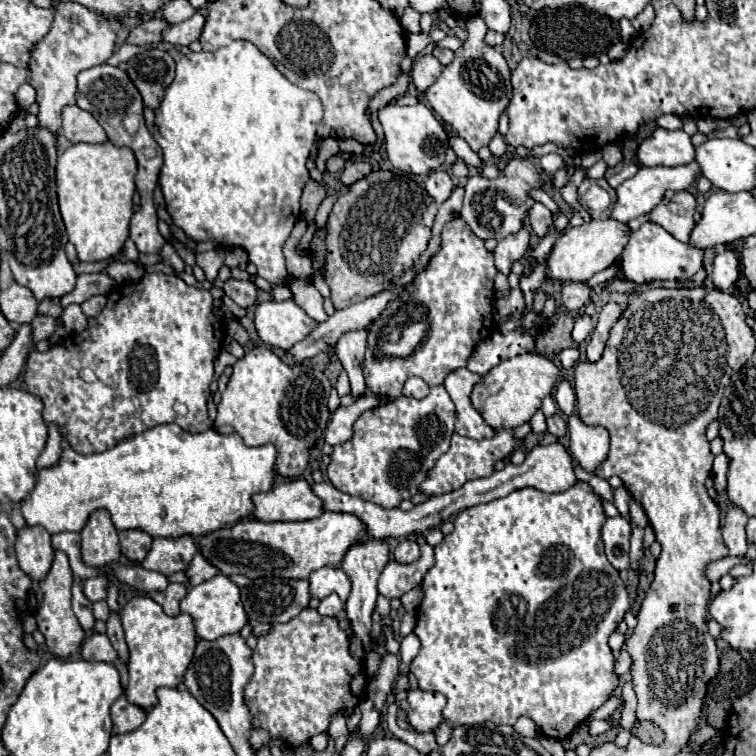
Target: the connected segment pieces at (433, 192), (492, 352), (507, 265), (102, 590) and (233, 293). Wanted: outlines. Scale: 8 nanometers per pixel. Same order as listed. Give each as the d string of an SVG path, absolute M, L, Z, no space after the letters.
M434 170L434 172L430 172L430 174L426 176L424 186L426 186L428 194L430 194L438 204L442 204L444 200L448 200L448 196L452 194L452 188L454 188L450 176L448 176L444 170Z
M510 330L506 334L494 332L490 338L482 340L468 360L468 370L476 374L490 372L498 362L518 356L522 352L534 350L534 336L526 330Z
M522 228L518 234L498 242L498 246L494 250L494 262L496 262L496 268L500 272L510 274L512 264L526 254L526 250L528 250L528 236L530 236L528 230Z
M96 576L96 578L88 578L84 582L84 594L92 602L106 600L106 592L108 592L108 576Z
M228 278L224 282L224 292L230 300L234 300L242 308L252 306L258 296L258 288L254 286L254 282L250 282L250 280L244 282L244 280L234 280L234 278Z

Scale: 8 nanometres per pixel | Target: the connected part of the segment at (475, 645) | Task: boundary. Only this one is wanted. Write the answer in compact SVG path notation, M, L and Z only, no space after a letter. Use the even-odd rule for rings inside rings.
M578 480L574 488L568 488L566 492L556 492L556 494L538 492L538 488L520 488L504 498L478 504L478 506L470 506L454 518L454 532L446 534L444 540L434 548L436 562L424 574L424 580L422 580L424 598L420 602L420 610L418 610L420 614L418 614L418 622L414 630L422 642L422 648L410 664L410 672L418 678L418 684L422 690L440 692L446 696L448 702L444 706L442 716L446 722L450 722L450 726L484 724L488 720L494 724L514 724L520 716L528 716L536 722L536 726L540 728L544 736L564 740L576 730L578 724L582 724L592 714L592 710L600 708L610 698L612 690L618 686L618 678L614 674L614 656L612 656L612 650L608 648L608 636L616 630L618 622L624 618L630 606L630 600L626 594L626 586L620 580L620 574L606 560L602 538L600 538L600 528L604 522L606 522L606 514L602 508L602 498L592 490L588 482L582 482L582 480ZM580 598L590 600L590 606L580 610L578 608ZM560 640L568 642L566 644L568 650L560 648Z

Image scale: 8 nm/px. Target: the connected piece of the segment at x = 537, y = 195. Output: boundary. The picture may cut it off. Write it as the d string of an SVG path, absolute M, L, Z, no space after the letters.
M533 190L530 192L530 196L532 196L536 202L541 202L544 204L552 213L560 213L558 205L544 190Z

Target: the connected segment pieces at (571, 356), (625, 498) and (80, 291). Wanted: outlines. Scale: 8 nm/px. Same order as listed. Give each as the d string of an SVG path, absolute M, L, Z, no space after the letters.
M566 348L566 350L562 350L562 352L558 354L558 358L560 358L560 362L562 362L564 368L574 366L574 364L578 362L578 356L580 356L578 348Z
M621 486L614 491L613 503L617 507L619 514L628 521L630 520L630 516L629 516L630 500L631 500L631 495L624 486Z
M106 272L78 274L76 288L62 298L62 306L68 306L72 302L82 304L82 302L86 302L88 298L92 298L96 294L110 294L114 288L116 288L116 282Z

